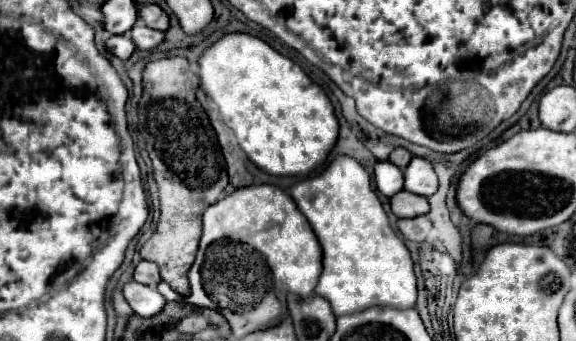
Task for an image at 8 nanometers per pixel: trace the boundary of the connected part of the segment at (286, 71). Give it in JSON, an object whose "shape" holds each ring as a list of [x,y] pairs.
{"shape":[[[230,33],[230,35],[224,35],[220,41],[216,41],[210,49],[206,49],[200,57],[200,81],[202,81],[202,89],[208,93],[208,97],[212,97],[212,101],[218,105],[220,109],[220,115],[224,119],[224,123],[236,133],[236,141],[238,145],[242,147],[242,151],[246,153],[246,157],[264,173],[268,175],[276,175],[276,177],[306,177],[310,175],[312,171],[316,171],[324,161],[326,157],[330,155],[330,151],[334,149],[334,145],[338,143],[338,135],[340,135],[340,123],[334,115],[334,107],[328,99],[328,95],[324,93],[324,89],[316,83],[310,81],[310,77],[294,63],[290,61],[288,57],[280,55],[278,51],[274,51],[268,43],[264,43],[262,39],[258,37],[252,37],[252,35],[246,35],[246,33]]]}

